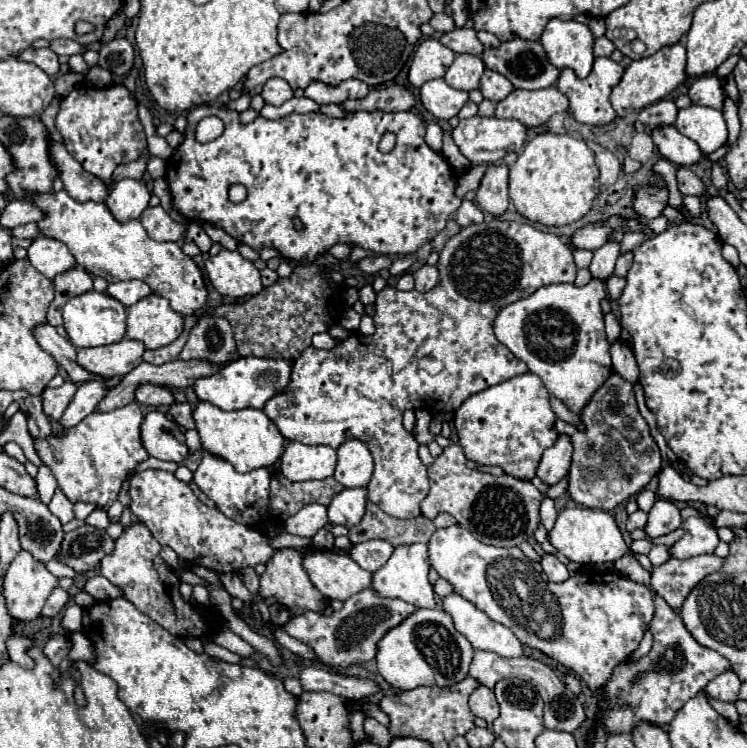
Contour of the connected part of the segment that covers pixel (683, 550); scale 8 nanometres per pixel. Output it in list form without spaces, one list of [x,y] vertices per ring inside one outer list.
[[[688,518],[684,524],[684,536],[670,548],[670,556],[674,558],[692,558],[702,554],[712,554],[718,546],[718,534],[712,524],[704,518]]]

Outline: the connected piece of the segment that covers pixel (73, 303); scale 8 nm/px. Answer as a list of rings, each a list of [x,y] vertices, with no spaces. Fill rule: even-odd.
[[[86,292],[80,296],[74,296],[64,306],[64,328],[68,332],[70,342],[76,348],[92,348],[92,346],[106,346],[112,342],[120,342],[126,332],[126,310],[124,306],[110,298],[108,294],[98,292]]]

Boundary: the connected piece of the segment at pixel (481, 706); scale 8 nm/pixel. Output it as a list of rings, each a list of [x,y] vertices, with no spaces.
[[[480,686],[470,696],[470,710],[474,716],[484,718],[488,726],[498,718],[498,702],[494,698],[494,692],[486,686]]]

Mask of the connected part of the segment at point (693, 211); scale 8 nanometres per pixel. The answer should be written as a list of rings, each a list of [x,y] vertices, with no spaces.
[[[684,196],[684,210],[686,214],[692,218],[692,216],[700,216],[702,214],[702,204],[700,204],[700,198],[696,196]]]

